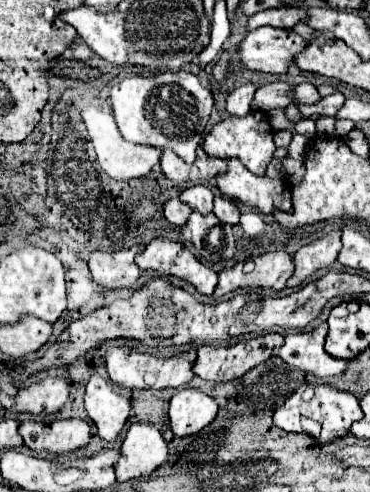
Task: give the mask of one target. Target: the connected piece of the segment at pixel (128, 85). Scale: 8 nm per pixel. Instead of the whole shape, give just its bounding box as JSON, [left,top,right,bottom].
[110,71,214,163]

